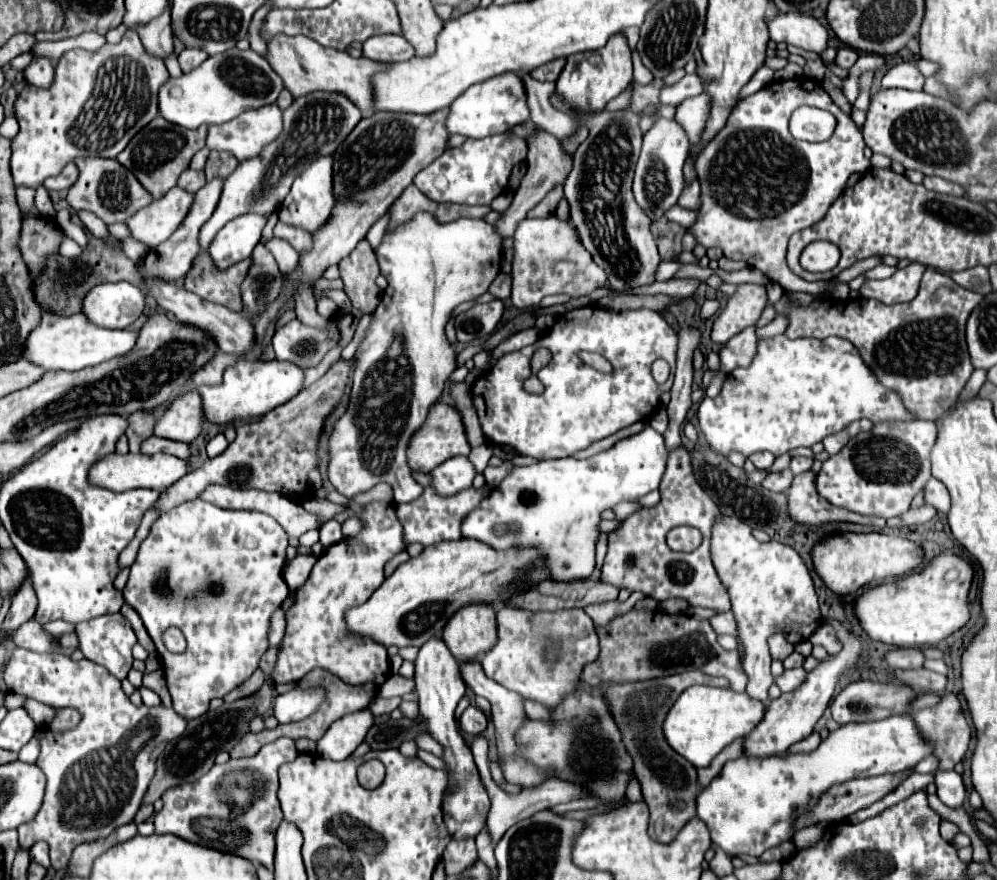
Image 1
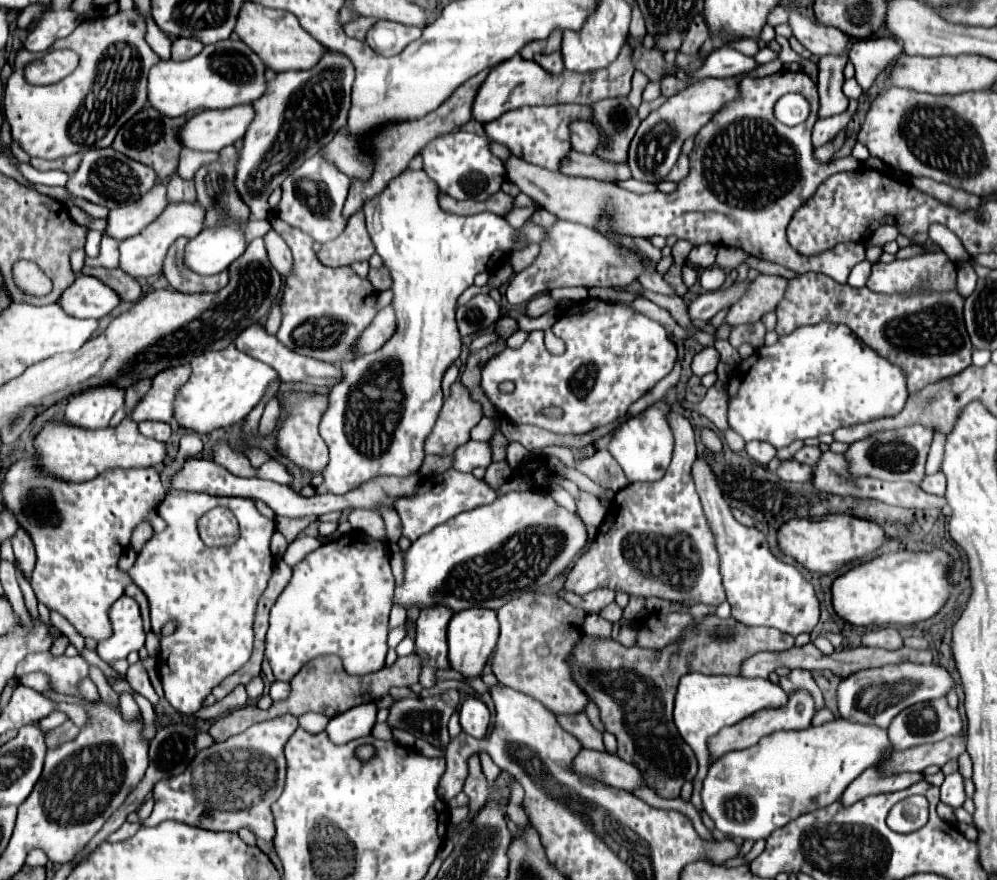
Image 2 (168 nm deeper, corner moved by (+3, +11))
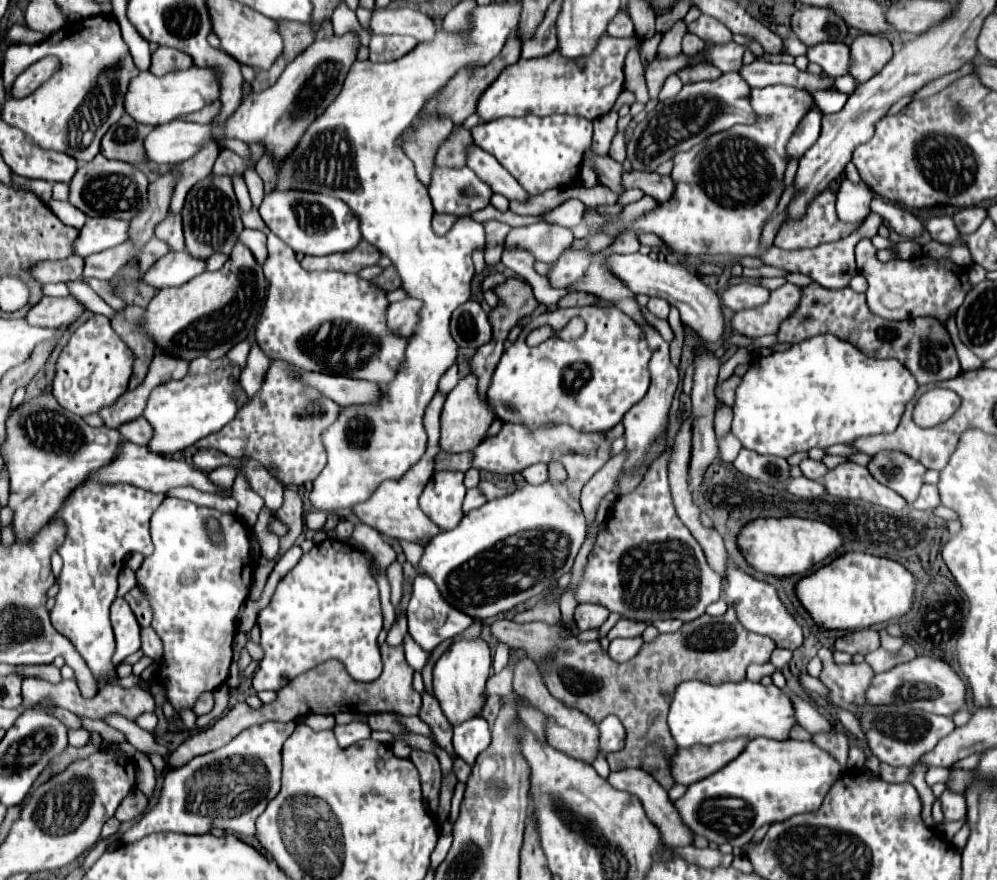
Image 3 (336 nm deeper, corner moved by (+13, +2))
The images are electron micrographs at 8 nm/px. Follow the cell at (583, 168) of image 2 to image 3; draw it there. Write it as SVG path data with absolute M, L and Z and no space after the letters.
M643 171L623 173L621 185L627 189L641 189L643 193L655 197L659 203L667 201L673 193L671 177L663 177L659 173L643 173Z

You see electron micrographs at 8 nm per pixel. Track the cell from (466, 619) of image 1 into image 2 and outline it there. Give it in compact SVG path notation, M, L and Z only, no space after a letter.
M469 608L463 612L457 612L451 622L449 622L449 630L447 630L447 640L449 640L449 668L457 670L463 678L471 680L477 678L485 664L489 662L489 656L495 650L499 638L499 622L497 622L497 614L493 610L481 610L481 608Z

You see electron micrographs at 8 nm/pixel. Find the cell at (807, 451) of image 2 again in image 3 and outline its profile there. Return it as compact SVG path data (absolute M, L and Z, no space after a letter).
M803 459L799 463L801 467L801 473L807 477L807 479L813 479L813 481L819 481L823 479L823 475L827 473L827 467L821 463L821 461L813 461L813 459Z

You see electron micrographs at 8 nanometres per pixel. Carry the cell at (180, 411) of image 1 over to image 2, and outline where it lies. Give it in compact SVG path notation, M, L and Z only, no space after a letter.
M175 366L159 372L153 378L151 390L137 402L137 406L131 412L131 418L135 422L143 420L159 420L159 422L171 422L173 420L173 396L175 390L187 382L191 374L191 366Z

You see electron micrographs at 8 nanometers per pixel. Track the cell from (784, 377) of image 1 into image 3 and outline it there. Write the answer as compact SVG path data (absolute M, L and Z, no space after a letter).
M817 335L751 363L735 393L731 433L745 449L777 457L789 457L791 453L809 451L813 447L825 449L835 443L851 443L859 437L895 431L915 391L917 381L897 359L871 359L835 335Z

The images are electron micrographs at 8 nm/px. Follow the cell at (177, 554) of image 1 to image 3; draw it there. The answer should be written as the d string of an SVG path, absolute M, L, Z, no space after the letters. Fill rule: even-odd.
M165 497L161 507L151 517L151 539L155 551L143 559L141 567L137 569L137 587L149 599L153 609L151 627L163 641L163 657L159 665L159 681L165 687L167 701L173 705L177 713L183 709L193 709L193 701L205 691L215 691L219 685L227 681L231 653L233 653L233 639L237 633L237 613L241 605L249 597L251 579L255 563L251 559L251 543L249 531L245 523L233 513L221 513L217 509L199 507L191 501ZM215 517L221 521L225 533L225 545L217 547L209 541L205 531L205 519Z

